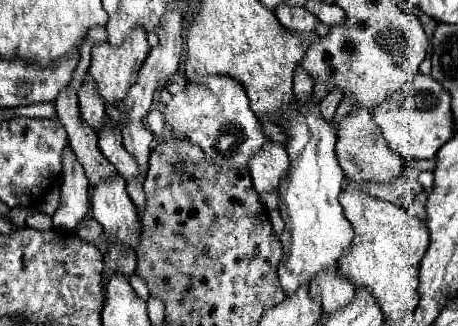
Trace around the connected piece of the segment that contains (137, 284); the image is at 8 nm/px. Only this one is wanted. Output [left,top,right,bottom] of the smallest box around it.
[129,274,149,302]

